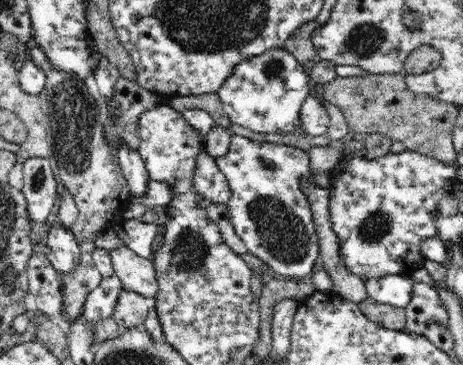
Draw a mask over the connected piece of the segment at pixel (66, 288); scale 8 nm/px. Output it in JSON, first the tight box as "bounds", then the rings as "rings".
{"bounds":[25,45,133,323],"rings":[[[32,45],[25,50],[31,61],[46,74],[46,84],[44,90],[41,90],[40,99],[47,113],[47,124],[52,127],[52,149],[57,162],[57,174],[73,195],[78,210],[77,222],[70,230],[80,246],[79,264],[71,272],[57,272],[63,293],[63,314],[67,315],[65,320],[72,323],[83,312],[82,306],[87,295],[102,281],[102,274],[92,259],[96,249],[93,238],[98,232],[111,228],[117,221],[113,214],[119,216],[125,212],[133,196],[120,169],[120,162],[105,139],[103,126],[106,118],[100,101],[89,93],[83,79],[55,69],[41,47]]]}

